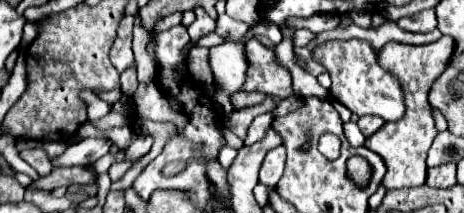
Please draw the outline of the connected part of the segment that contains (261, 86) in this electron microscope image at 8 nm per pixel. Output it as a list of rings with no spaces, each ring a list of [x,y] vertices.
[[[249,40],[245,54],[251,66],[243,90],[257,90],[263,94],[275,94],[279,98],[289,98],[295,94],[291,74],[275,62],[273,50],[265,48],[257,40]]]

